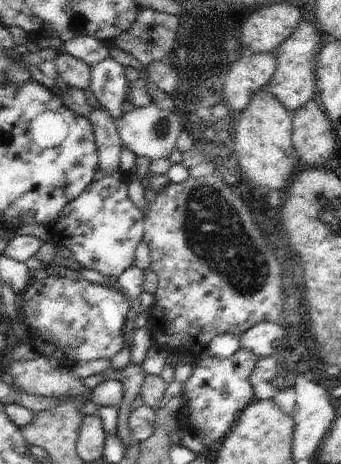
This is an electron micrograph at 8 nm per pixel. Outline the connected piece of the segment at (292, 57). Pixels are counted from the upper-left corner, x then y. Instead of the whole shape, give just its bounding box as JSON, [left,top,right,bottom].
[262,19,322,113]

